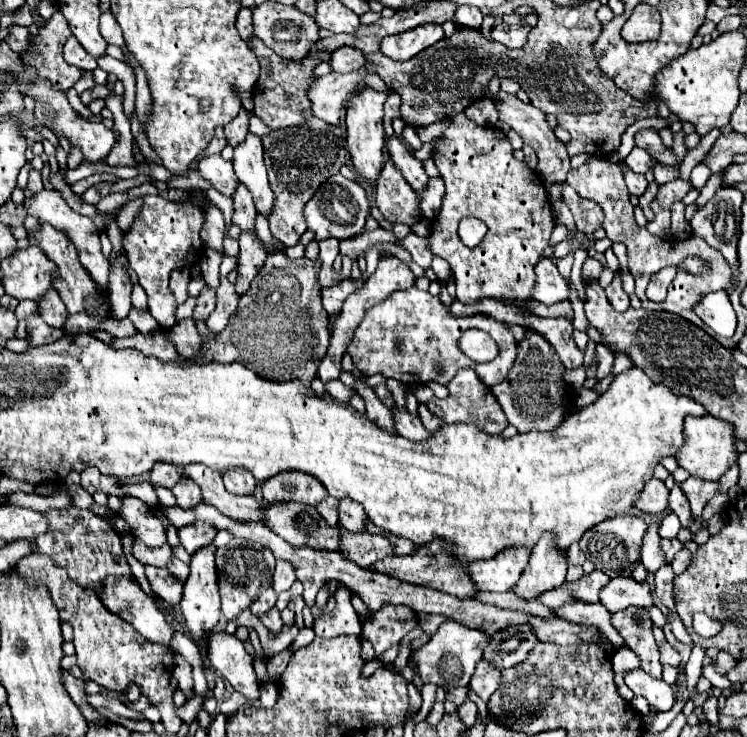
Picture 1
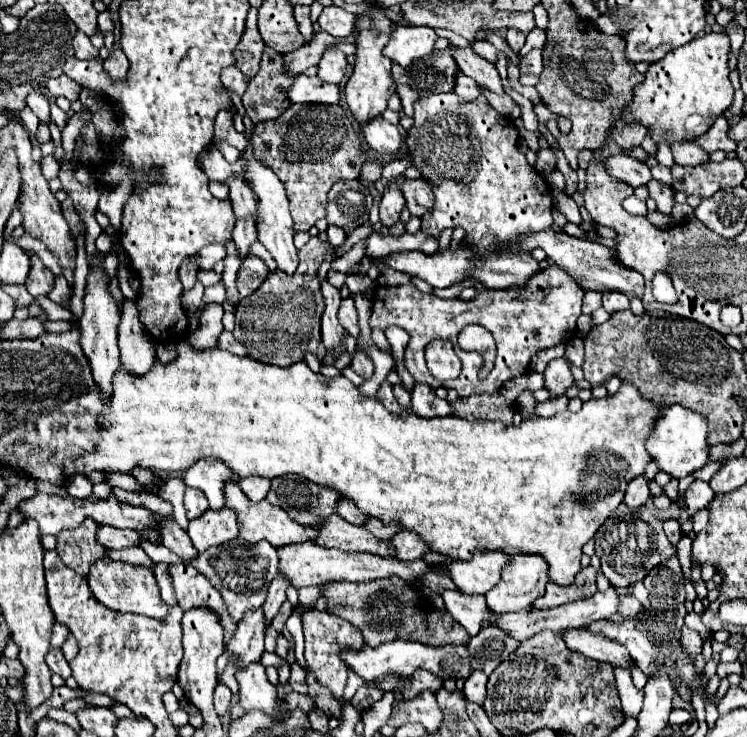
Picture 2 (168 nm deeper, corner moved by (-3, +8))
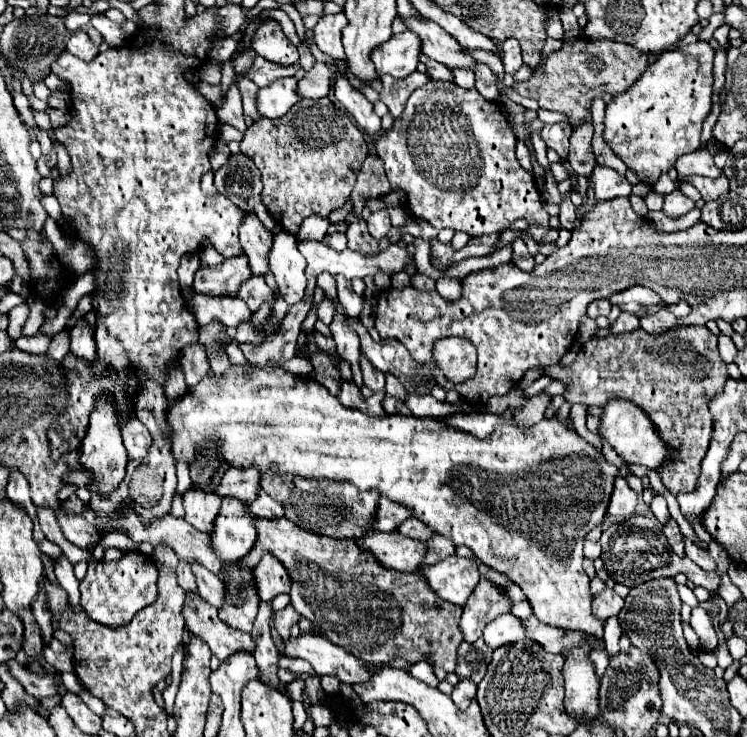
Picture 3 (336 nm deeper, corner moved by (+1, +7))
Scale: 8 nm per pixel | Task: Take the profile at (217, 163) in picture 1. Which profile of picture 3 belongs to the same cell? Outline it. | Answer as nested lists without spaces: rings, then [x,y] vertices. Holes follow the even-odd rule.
[[[249,211],[241,225],[239,225],[239,239],[241,239],[241,247],[249,257],[249,265],[253,275],[265,275],[269,271],[269,263],[267,263],[267,249],[271,249],[271,231],[267,231],[263,227],[263,223],[259,221],[259,217]]]

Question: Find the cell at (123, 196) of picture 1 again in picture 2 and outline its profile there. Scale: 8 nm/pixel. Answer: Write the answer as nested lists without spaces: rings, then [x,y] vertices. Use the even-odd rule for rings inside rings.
[[[93,268],[93,272],[87,276],[87,288],[85,288],[85,314],[79,322],[81,332],[81,348],[91,364],[91,374],[95,384],[101,388],[103,398],[111,398],[111,382],[119,368],[119,348],[117,348],[117,326],[119,326],[119,308],[117,300],[109,294],[109,282],[103,276],[103,268]]]

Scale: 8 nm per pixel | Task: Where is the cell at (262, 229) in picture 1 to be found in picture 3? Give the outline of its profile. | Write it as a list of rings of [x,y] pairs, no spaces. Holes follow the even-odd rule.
[[[237,155],[235,159],[231,157],[221,169],[217,169],[215,185],[221,195],[229,197],[231,201],[243,203],[245,211],[255,211],[269,231],[277,225],[277,221],[267,213],[267,207],[261,201],[261,177],[255,169],[255,163],[247,155]]]

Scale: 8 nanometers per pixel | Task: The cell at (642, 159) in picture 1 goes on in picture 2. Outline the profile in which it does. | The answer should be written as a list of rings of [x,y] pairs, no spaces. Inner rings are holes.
[[[627,154],[611,156],[607,160],[607,172],[609,172],[611,180],[625,182],[625,184],[629,184],[633,188],[645,186],[651,180],[651,170],[647,168],[647,164],[639,162],[637,158],[631,158]]]

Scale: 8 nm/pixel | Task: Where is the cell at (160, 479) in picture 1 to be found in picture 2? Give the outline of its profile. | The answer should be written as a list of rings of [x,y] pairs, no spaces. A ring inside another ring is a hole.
[[[215,458],[199,460],[189,470],[185,470],[185,476],[183,476],[183,482],[187,486],[195,486],[205,492],[213,510],[225,506],[223,484],[227,484],[227,480],[239,484],[241,478],[235,472],[231,472],[231,468],[227,468],[221,460],[215,460]]]

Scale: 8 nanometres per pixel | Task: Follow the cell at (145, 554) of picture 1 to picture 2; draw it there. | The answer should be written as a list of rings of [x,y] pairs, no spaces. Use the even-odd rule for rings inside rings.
[[[99,526],[97,540],[99,540],[99,544],[103,544],[109,550],[123,550],[123,548],[137,546],[139,534],[129,532],[129,530],[117,530],[111,526]]]

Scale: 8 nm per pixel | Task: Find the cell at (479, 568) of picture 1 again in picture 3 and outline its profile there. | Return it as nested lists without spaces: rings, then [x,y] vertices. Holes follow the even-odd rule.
[[[447,557],[431,567],[423,567],[429,587],[445,601],[465,605],[467,597],[479,583],[479,561],[477,557]]]

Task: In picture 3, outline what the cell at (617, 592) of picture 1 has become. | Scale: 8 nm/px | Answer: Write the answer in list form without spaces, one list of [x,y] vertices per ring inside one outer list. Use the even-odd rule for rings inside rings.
[[[503,613],[491,623],[487,623],[483,631],[483,639],[491,649],[497,649],[501,645],[527,639],[527,629],[523,625],[523,619],[515,617],[513,613]]]

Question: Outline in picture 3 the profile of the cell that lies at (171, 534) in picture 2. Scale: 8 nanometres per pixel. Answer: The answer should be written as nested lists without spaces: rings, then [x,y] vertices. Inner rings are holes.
[[[191,561],[189,563],[195,579],[197,579],[197,589],[199,589],[199,595],[209,601],[211,605],[215,607],[221,607],[223,605],[223,599],[225,599],[225,587],[223,587],[223,581],[207,571],[203,565],[199,565],[199,561]]]

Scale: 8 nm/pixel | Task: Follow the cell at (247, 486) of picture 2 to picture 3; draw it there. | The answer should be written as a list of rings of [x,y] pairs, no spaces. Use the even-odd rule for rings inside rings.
[[[263,489],[257,491],[257,497],[251,503],[247,503],[247,507],[249,507],[249,511],[253,515],[265,517],[265,519],[275,519],[275,517],[283,515],[283,505],[279,505],[277,501],[273,501]]]

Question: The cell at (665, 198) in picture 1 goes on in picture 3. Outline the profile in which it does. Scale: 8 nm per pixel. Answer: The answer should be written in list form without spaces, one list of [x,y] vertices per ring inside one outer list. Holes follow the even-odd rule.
[[[691,175],[685,177],[683,181],[691,183],[705,201],[713,201],[721,195],[725,195],[729,191],[729,179],[725,175],[719,175],[717,179],[707,179],[707,177],[699,177],[699,175]]]

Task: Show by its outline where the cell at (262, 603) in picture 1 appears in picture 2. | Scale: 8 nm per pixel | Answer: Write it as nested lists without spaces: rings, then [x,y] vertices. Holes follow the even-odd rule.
[[[253,610],[247,612],[245,618],[239,622],[235,636],[231,638],[227,650],[231,652],[229,664],[221,674],[217,674],[217,680],[225,684],[233,696],[239,692],[239,682],[235,678],[237,670],[243,670],[245,666],[253,662],[261,662],[261,654],[265,652],[263,648],[263,636],[265,636],[265,626],[263,626],[263,610]]]

